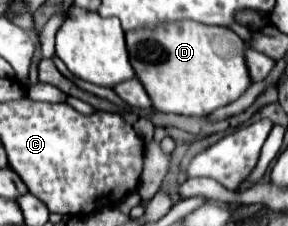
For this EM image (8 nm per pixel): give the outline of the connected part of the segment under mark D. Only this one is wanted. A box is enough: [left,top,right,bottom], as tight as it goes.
[125,21,249,115]

